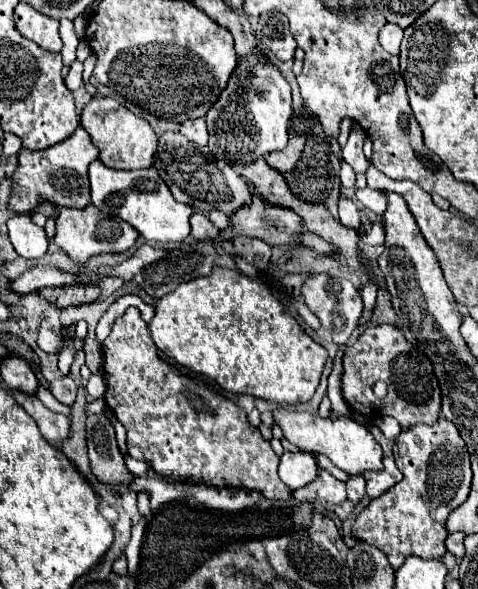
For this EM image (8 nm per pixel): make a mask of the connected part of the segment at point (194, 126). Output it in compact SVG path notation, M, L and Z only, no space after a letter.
M202 117L194 121L184 121L180 125L180 133L196 145L202 145L202 147L208 145L208 131L206 131L206 123Z

